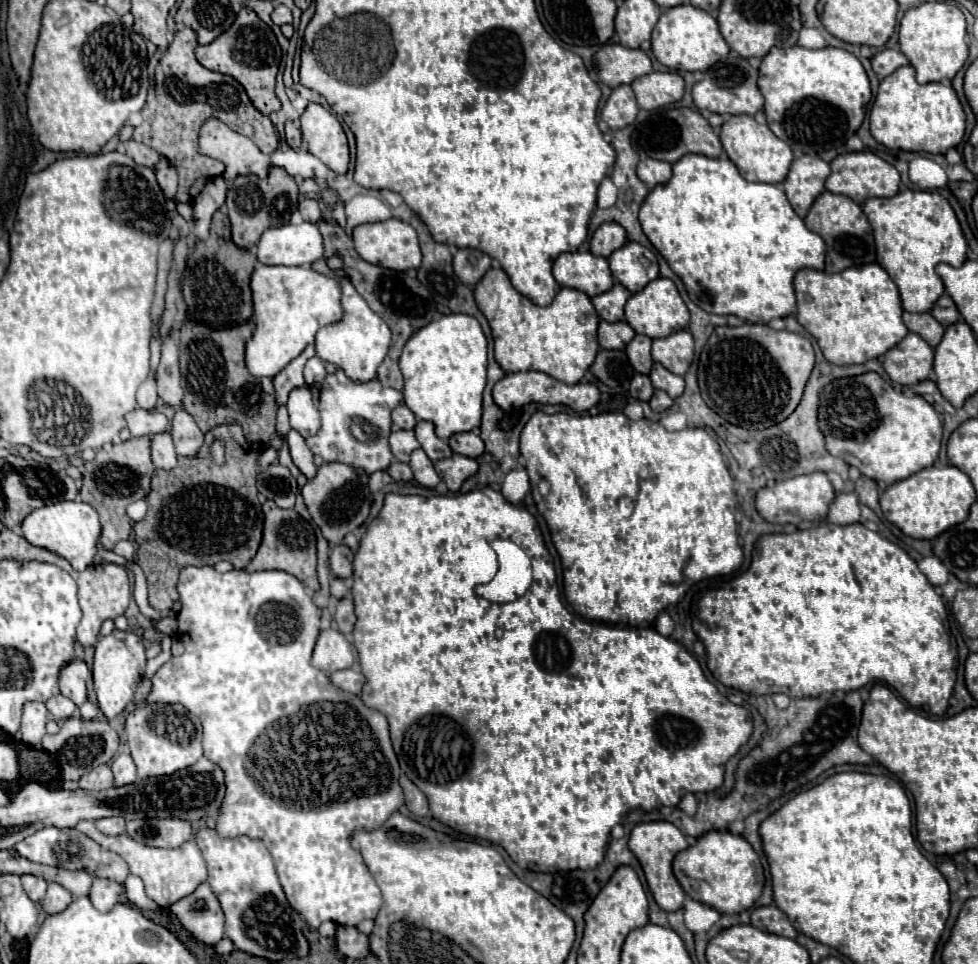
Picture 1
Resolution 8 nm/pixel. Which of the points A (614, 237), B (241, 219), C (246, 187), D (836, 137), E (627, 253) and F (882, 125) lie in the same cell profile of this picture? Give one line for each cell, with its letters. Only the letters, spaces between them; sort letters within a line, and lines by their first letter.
A
B C
D
E
F

